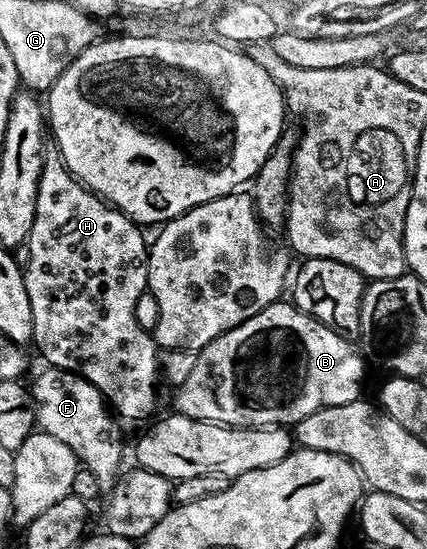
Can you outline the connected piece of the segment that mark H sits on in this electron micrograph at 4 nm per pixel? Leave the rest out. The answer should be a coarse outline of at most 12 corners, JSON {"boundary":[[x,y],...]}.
{"boundary":[[43,153],[25,289],[44,364],[159,407],[144,228]]}

